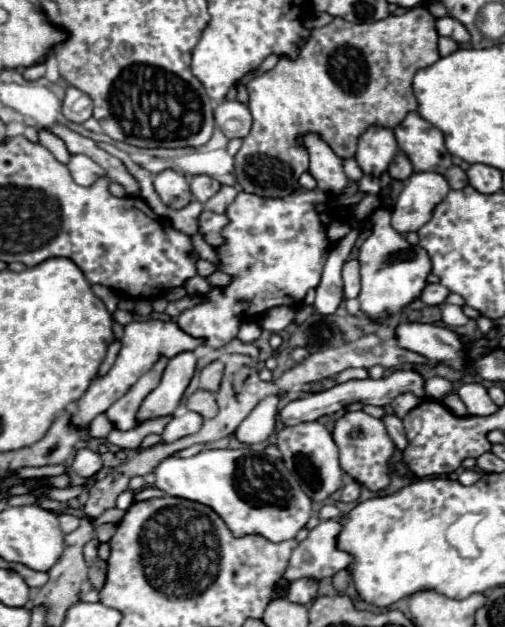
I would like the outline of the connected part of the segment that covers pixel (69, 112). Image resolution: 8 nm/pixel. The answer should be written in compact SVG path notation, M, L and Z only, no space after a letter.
M67 87L63 101L63 115L73 123L85 123L93 115L93 101L77 87Z

